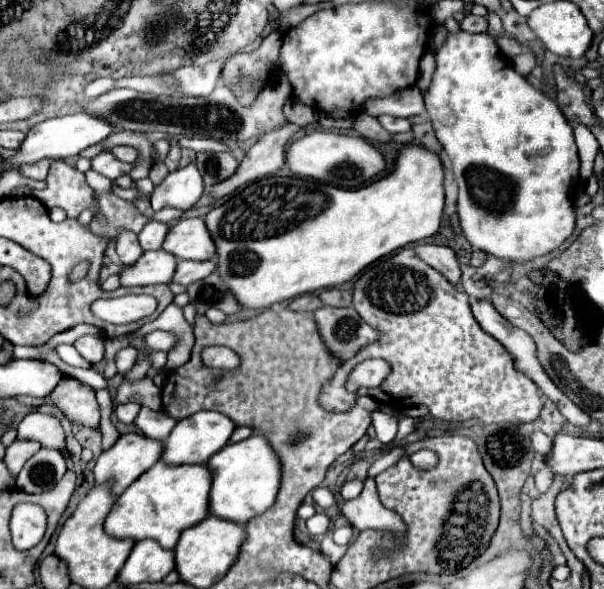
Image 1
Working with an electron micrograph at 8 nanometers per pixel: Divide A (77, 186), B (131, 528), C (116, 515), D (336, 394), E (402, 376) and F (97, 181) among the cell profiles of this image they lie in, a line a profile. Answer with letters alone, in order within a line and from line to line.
A
B C
D E
F

